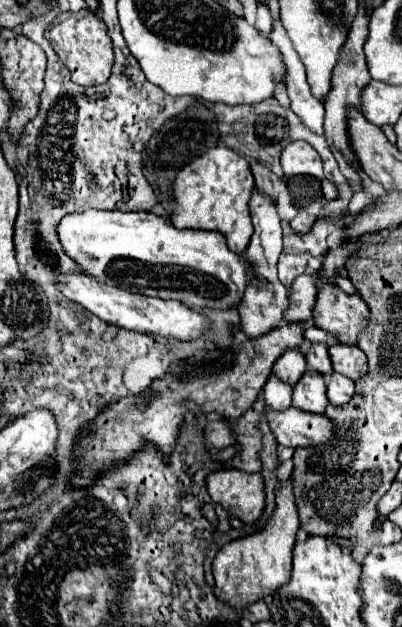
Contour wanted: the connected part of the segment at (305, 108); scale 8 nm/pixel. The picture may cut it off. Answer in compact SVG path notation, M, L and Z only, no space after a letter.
M281 19L273 23L271 31L271 43L279 49L283 55L283 63L287 67L287 95L291 99L291 109L305 121L305 125L315 131L317 135L323 135L323 103L313 97L307 77L305 77L305 67L297 55L297 51L291 47L291 41L287 39L287 33L283 31Z

